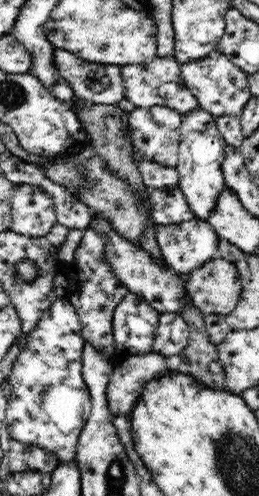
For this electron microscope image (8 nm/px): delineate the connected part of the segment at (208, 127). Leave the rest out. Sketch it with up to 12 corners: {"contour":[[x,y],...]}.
{"contour":[[183,114],[178,186],[209,221],[225,189],[215,116]]}

